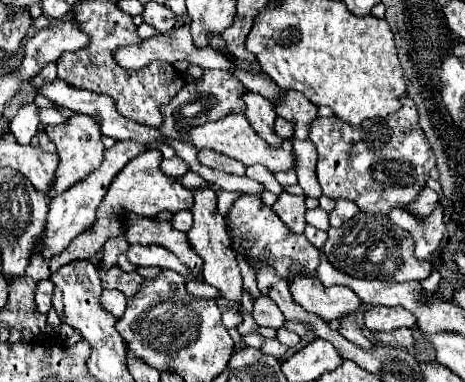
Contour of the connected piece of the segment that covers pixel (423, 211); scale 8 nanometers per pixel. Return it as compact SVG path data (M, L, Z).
M425 187L423 191L421 191L421 195L417 197L417 203L413 203L413 207L409 207L411 211L413 211L413 215L417 215L417 217L429 217L431 213L433 213L433 209L439 205L439 201L441 201L441 195L439 193L435 193L433 189L429 189L429 187Z

